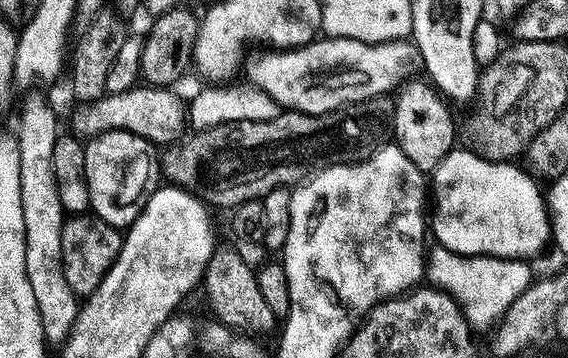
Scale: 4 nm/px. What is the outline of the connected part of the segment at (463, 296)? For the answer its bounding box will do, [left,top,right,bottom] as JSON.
[424,246,532,326]

